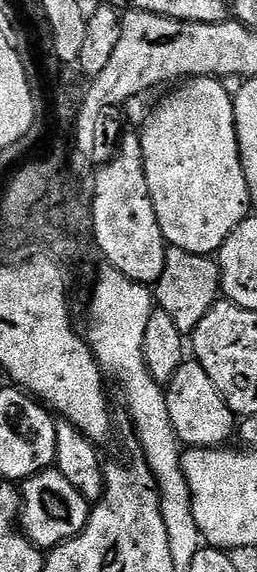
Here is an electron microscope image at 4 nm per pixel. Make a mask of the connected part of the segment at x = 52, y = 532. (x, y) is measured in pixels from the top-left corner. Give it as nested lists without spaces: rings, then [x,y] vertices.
[[[57,470],[38,472],[36,476],[21,484],[21,531],[39,548],[50,550],[72,540],[81,530],[85,530],[87,519],[91,517],[92,505],[88,504],[73,485],[65,479],[65,474]]]

